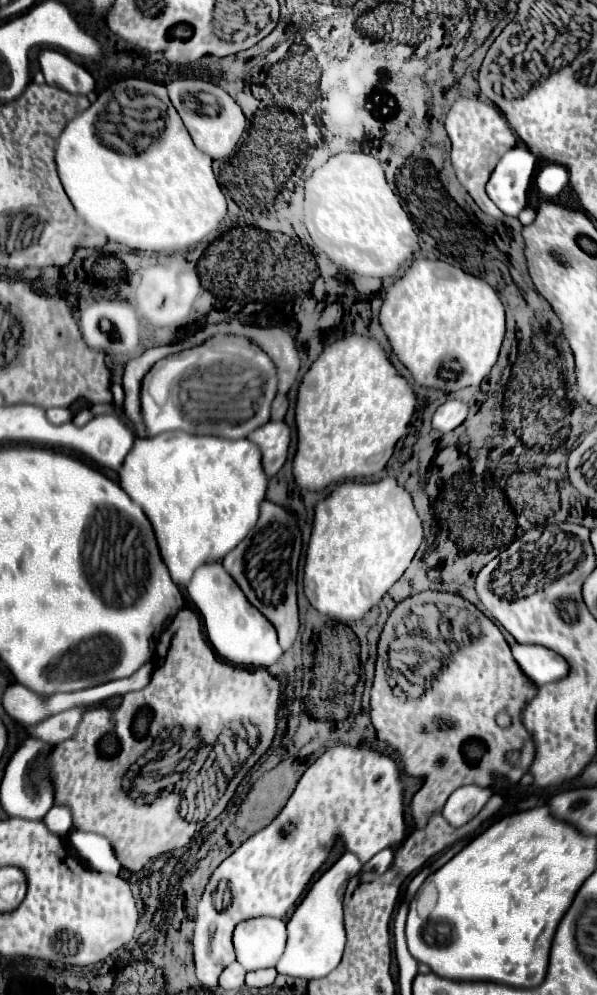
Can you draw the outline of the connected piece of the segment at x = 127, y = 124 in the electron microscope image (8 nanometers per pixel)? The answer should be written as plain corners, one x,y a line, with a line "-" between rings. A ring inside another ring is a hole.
127,78
127,80
123,80
123,82
117,82
115,86
109,86
107,90
103,90
101,94
99,94
99,98
93,102
93,106
89,106
83,114
79,114
79,118
73,118
67,126
65,126
65,130
63,130
63,134
59,136
59,140
57,140
57,168
59,168
59,178
61,178
61,182
63,182
63,188
65,188
65,192
67,192
67,196
71,198
71,202
73,202
73,206
75,206
75,210
77,210
77,214
85,220
85,224
87,226
91,226
93,230
101,230
101,232
105,232
107,236
109,236
109,240
115,240
115,242
119,242
119,244
125,244
125,246
131,246
131,248
137,248
137,250
155,250
155,252
177,252
177,250
185,250
185,248
189,248
189,246
193,246
193,244
197,244
197,242
201,242
207,234
211,234
213,230
217,230
217,226
221,224
221,220
225,218
225,214
227,214
227,200
225,200
225,194
221,192
221,186
219,186
219,182
217,182
217,178
215,178
215,172
213,172
213,168
211,168
211,156
207,156
207,154
203,154
201,150
197,150
195,148
195,144
193,144
193,140
191,140
191,136
189,136
189,132
187,132
187,128
183,126
183,120
179,118
179,114
177,114
177,110
169,104
169,100
165,98
165,86
163,84
155,84
155,82
149,82
149,80
141,80
141,78
-
121,114
125,114
127,118
125,120
121,120
-
117,140
123,140
125,142
125,146
117,146

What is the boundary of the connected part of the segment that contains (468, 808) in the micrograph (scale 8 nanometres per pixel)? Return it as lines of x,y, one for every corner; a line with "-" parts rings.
461,786
459,790
455,790
449,796
449,800
447,800
445,808
441,810
441,814
451,826
463,826
487,804
487,800
491,796
493,796
491,788

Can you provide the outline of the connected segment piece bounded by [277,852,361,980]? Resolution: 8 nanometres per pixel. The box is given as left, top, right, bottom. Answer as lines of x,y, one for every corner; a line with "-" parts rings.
345,852
305,894
301,904
295,908
291,920
287,922
287,948
277,962
279,974
289,974
295,978
323,978
341,962
345,946
345,928
343,928
343,894
351,876
359,874
361,862
355,854

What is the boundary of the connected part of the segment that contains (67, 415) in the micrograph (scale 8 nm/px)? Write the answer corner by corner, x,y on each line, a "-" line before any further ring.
49,408
47,420
51,424
65,424
65,422
71,422
71,412
69,412
69,408

